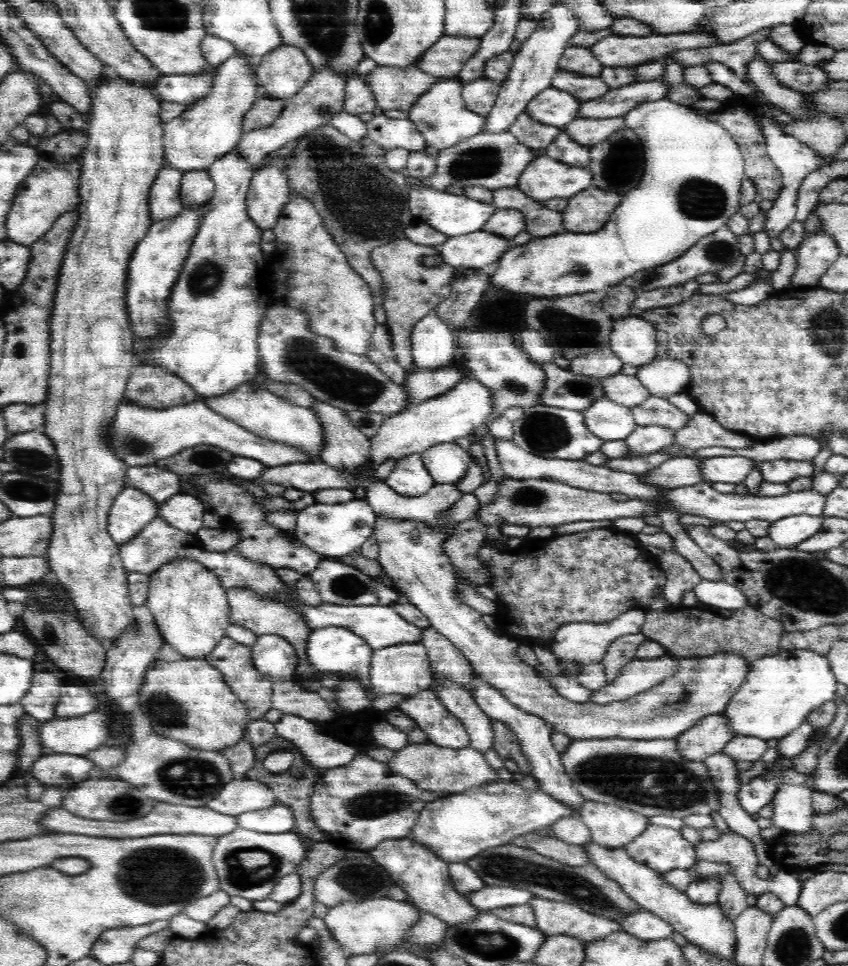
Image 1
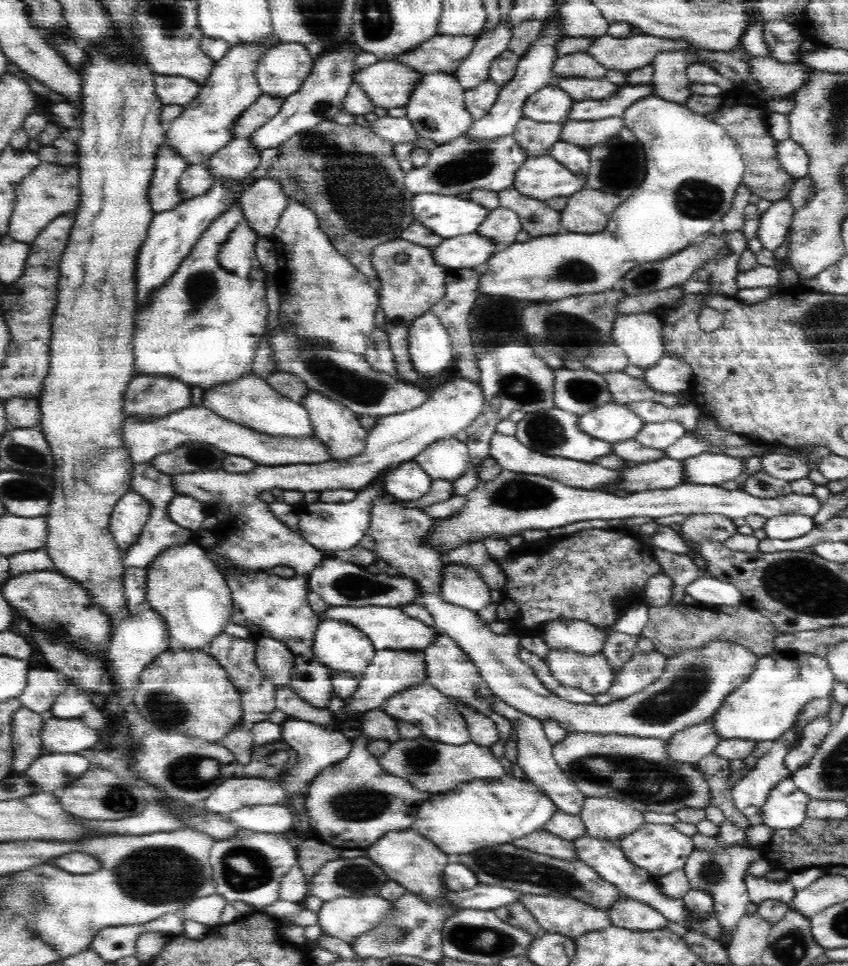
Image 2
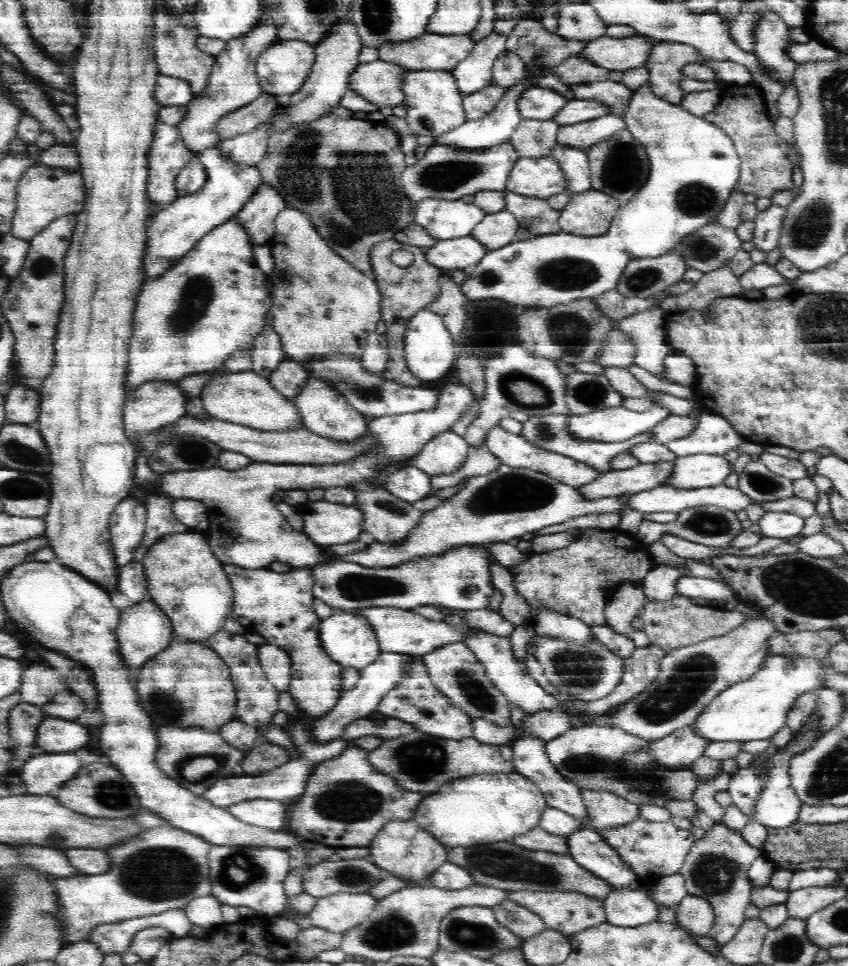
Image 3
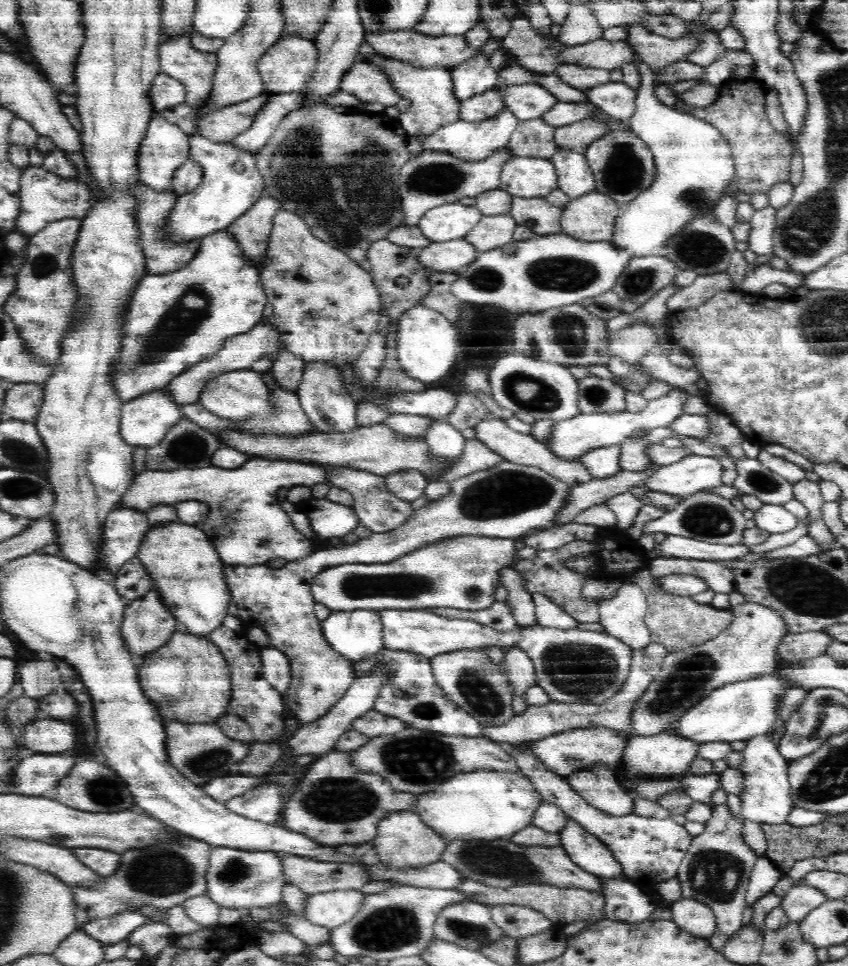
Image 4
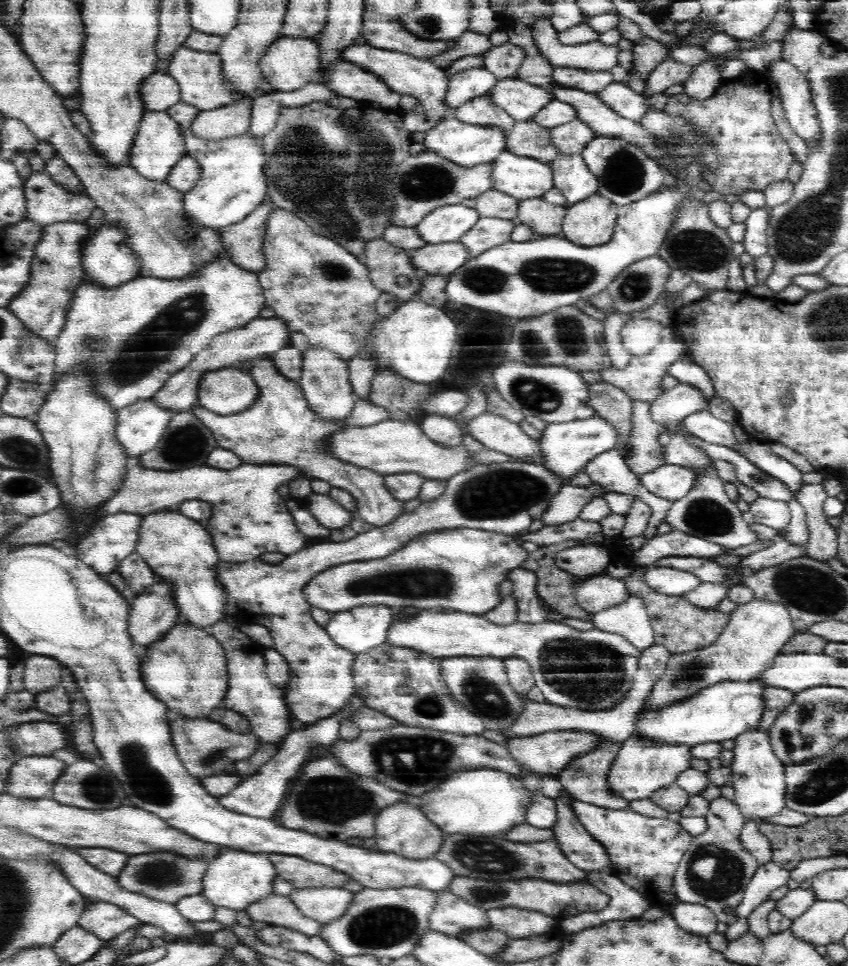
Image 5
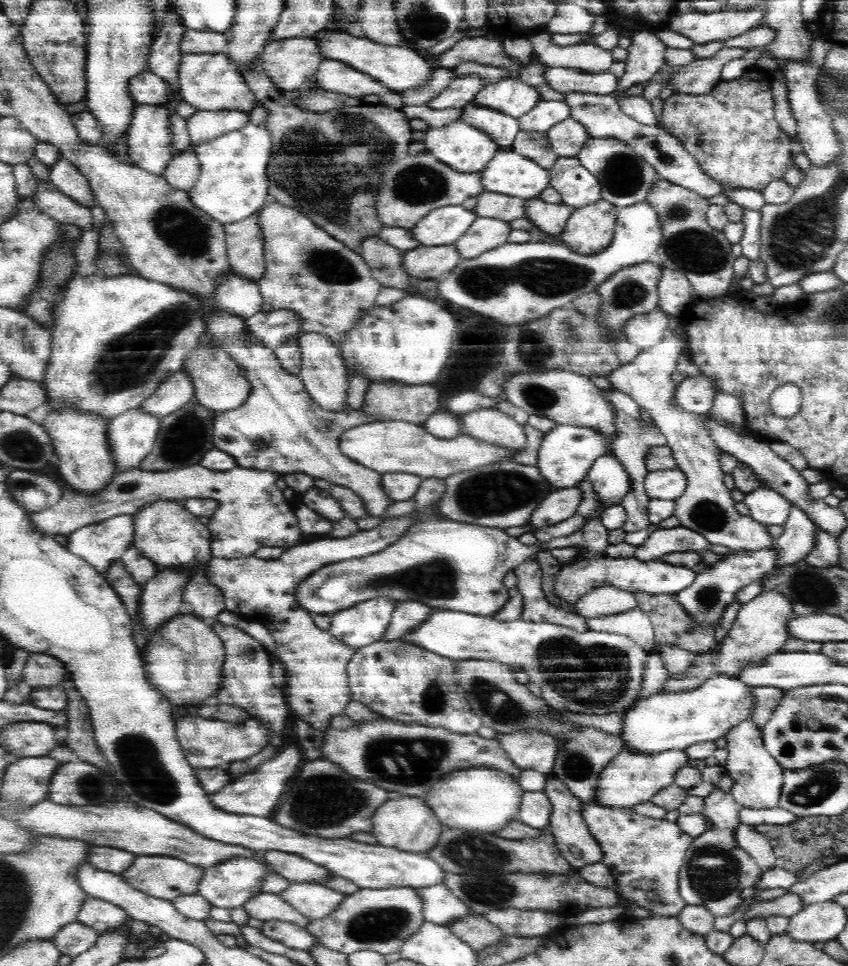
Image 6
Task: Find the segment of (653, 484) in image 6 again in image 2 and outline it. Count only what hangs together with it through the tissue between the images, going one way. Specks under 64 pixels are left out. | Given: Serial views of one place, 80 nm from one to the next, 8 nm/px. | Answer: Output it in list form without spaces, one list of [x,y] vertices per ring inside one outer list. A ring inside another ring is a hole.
[[[712,452],[684,458],[686,482],[694,484],[717,485],[728,480],[735,480],[744,470],[744,459]]]

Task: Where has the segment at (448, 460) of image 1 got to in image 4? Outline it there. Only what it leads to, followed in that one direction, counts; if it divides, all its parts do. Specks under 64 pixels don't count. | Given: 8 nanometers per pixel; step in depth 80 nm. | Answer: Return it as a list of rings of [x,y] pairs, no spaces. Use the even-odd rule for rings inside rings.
[[[432,419],[432,424],[430,424],[424,439],[430,446],[431,454],[456,461],[462,456],[466,442],[459,430],[442,419]]]

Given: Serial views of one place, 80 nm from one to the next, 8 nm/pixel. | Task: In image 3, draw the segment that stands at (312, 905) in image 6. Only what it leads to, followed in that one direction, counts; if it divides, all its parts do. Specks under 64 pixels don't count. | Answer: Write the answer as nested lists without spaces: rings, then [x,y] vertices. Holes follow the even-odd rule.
[[[341,891],[316,898],[308,916],[315,926],[342,935],[362,924],[368,914],[376,913],[377,906],[378,899],[374,893],[354,894]]]

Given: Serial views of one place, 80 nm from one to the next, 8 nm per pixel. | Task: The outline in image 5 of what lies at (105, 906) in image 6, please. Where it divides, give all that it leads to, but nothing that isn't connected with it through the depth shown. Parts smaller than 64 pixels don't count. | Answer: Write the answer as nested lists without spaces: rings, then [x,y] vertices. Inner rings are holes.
[[[99,901],[85,906],[78,925],[84,930],[92,931],[103,941],[109,941],[116,938],[118,934],[122,934],[124,930],[140,924],[142,922],[126,909],[109,902]]]

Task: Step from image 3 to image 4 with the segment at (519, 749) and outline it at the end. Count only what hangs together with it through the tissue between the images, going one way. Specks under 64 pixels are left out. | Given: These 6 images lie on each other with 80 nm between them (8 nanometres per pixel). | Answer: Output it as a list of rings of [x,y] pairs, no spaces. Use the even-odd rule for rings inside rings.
[[[515,750],[513,755],[516,765],[520,768],[519,773],[530,779],[530,783],[542,796],[543,801],[556,804],[566,816],[574,818],[589,833],[598,837],[620,862],[623,875],[627,877],[626,880],[636,885],[642,892],[650,894],[650,898],[656,899],[657,884],[672,880],[678,875],[694,838],[684,825],[676,823],[670,817],[648,818],[638,816],[636,813],[628,814],[628,816],[608,816],[588,805],[573,791],[566,778],[542,767],[535,754],[530,754],[529,750]]]

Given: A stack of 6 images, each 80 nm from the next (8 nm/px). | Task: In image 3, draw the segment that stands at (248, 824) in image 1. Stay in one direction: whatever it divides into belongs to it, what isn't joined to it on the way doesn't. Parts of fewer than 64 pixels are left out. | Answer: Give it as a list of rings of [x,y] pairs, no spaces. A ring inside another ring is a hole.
[[[248,799],[234,803],[227,810],[246,823],[267,827],[268,830],[286,829],[284,824],[288,822],[286,802],[279,800]]]

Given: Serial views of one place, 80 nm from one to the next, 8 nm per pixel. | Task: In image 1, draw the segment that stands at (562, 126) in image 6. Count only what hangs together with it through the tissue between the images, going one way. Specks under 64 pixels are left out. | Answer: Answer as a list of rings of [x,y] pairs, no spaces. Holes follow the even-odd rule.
[[[582,117],[568,122],[563,130],[567,136],[578,144],[591,147],[599,142],[604,142],[612,133],[625,127],[625,117],[592,118]]]

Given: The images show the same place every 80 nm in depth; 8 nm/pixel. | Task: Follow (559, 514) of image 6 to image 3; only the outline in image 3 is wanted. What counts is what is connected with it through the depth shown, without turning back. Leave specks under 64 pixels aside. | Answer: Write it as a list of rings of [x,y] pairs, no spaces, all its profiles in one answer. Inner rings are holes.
[[[674,462],[638,463],[629,469],[610,470],[598,476],[594,482],[578,488],[584,499],[598,500],[636,494],[643,490],[658,488],[672,476]]]

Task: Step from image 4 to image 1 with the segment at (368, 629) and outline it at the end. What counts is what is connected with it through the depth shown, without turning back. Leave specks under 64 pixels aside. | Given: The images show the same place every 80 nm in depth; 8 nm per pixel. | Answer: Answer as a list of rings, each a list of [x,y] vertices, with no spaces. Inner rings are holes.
[[[344,626],[314,628],[307,642],[307,657],[310,666],[314,666],[320,672],[352,673],[363,685],[369,683],[372,655],[373,648],[366,639]]]

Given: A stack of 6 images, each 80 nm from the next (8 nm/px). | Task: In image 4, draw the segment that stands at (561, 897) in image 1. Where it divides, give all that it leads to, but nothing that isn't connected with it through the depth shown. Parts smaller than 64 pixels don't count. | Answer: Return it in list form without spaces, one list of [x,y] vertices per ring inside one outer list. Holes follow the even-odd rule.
[[[508,837],[476,842],[462,842],[456,838],[447,842],[441,861],[456,868],[464,878],[482,882],[486,886],[510,887],[525,883],[547,883],[548,886],[602,891],[600,878],[574,864],[561,846],[522,846],[514,844]]]

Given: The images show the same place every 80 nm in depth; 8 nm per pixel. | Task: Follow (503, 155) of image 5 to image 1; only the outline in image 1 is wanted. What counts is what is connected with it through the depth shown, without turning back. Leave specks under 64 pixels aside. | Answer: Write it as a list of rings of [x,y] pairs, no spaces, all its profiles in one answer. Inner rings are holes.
[[[538,154],[520,174],[517,188],[530,198],[543,202],[551,198],[570,198],[592,187],[592,172]]]

